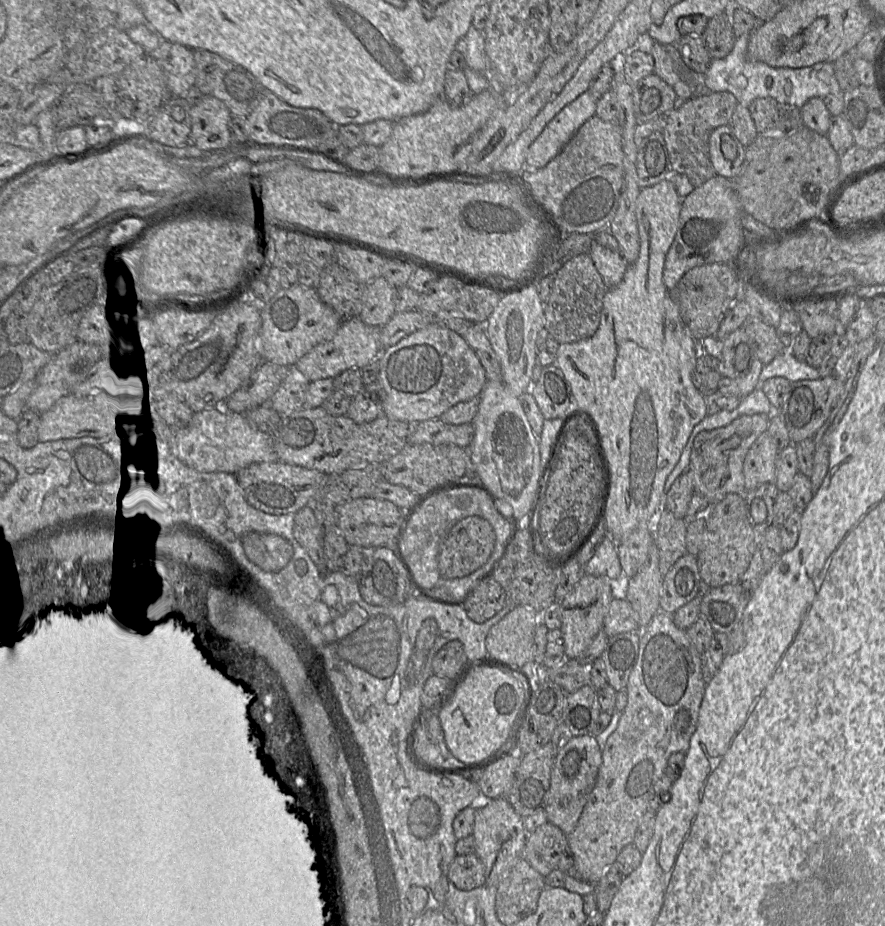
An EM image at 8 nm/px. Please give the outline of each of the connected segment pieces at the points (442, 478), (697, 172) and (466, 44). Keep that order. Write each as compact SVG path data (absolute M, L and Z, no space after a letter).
M407 444L380 467L386 481L404 486L417 495L447 481L459 482L467 473L476 472L468 449L455 444Z
M710 92L704 96L687 101L679 101L677 107L666 116L666 126L662 135L667 147L672 169L688 177L694 187L699 187L716 176L716 171L709 157L709 137L720 126L729 125L738 102L729 92Z
M471 26L456 43L455 51L463 54L468 68L484 74L490 80L490 64L485 52L483 33Z

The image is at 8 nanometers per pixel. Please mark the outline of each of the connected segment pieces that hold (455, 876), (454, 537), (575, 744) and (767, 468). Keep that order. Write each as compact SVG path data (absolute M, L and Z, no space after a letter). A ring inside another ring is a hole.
M475 853L456 855L449 868L449 879L462 891L486 885L486 867Z
M468 516L458 521L445 535L440 544L438 554L440 576L456 579L474 573L490 558L495 541L495 532L487 520L479 516Z
M592 734L572 736L559 747L552 771L545 811L548 822L569 835L577 826L583 809L592 792L600 765L602 750Z
M765 432L752 444L743 463L745 489L774 483L776 457L779 453L771 436Z

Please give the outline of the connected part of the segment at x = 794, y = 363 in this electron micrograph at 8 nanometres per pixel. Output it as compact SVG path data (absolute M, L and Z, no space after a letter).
M784 349L770 363L763 366L759 385L773 377L782 377L789 382L816 380L820 378L816 368L810 367L804 360L797 359L790 349Z

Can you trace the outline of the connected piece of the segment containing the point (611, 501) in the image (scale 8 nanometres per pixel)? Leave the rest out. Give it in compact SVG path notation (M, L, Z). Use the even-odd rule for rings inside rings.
M666 179L653 186L640 189L635 211L640 239L639 256L634 263L628 265L622 281L617 286L608 288L604 296L600 324L596 332L592 336L577 342L560 344L555 360L555 365L563 372L570 385L575 400L575 407L583 408L590 412L594 420L595 430L608 467L606 500L602 519L603 521L605 520L608 535L615 542L623 540L639 526L654 525L659 512L665 508L666 479L678 463L694 427L710 412L709 400L696 389L692 382L692 373L700 353L699 342L690 334L682 321L679 307L672 297L672 292L666 288L663 282L665 258L678 229L682 199L678 195L674 184Z

